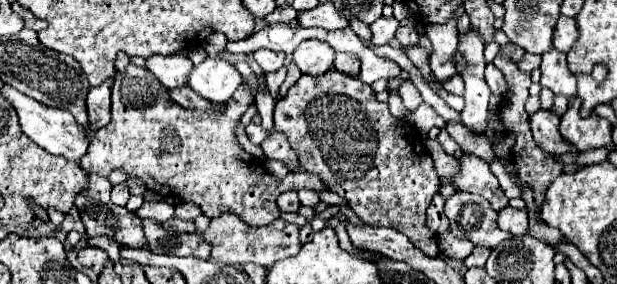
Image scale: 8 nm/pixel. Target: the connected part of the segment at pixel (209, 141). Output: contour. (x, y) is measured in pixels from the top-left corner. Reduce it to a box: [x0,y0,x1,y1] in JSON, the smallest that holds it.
[81,64,329,226]

